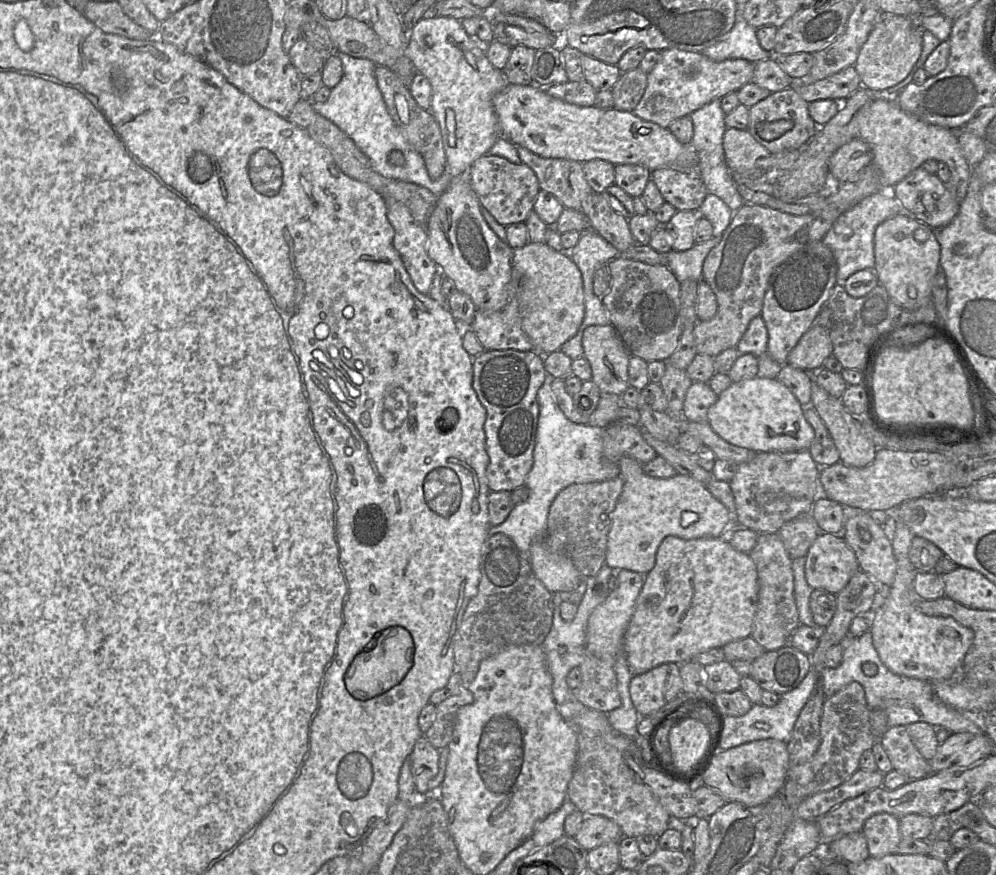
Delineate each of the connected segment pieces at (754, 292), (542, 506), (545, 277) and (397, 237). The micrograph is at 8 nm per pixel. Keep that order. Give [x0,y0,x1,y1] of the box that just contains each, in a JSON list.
[[693,165,881,357],[489,374,620,558],[513,242,585,355],[386,199,438,295]]

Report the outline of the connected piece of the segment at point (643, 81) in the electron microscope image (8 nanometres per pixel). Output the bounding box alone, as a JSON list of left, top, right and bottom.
[612,67,647,112]

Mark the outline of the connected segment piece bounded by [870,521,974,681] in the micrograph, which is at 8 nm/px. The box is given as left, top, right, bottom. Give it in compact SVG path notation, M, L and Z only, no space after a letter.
M896 521L896 529L894 533L894 538L891 541L892 542L892 548L893 553L896 559L897 568L895 573L895 578L893 581L893 584L889 587L889 590L887 591L887 596L882 603L880 607L875 608L872 611L871 617L870 617L870 632L872 636L872 642L874 645L874 648L879 654L879 657L883 664L892 672L903 675L906 677L912 677L916 679L921 680L927 680L927 681L947 681L947 680L961 680L961 671L959 671L959 668L962 667L963 659L969 650L970 646L973 643L974 639L974 632L972 629L965 627L958 623L954 618L949 616L929 616L924 613L922 613L917 607L916 607L916 601L917 598L914 591L913 591L913 582L916 574L916 569L913 567L912 563L909 560L908 553L911 546L911 541L915 535L912 533L912 531L908 528L907 525L905 525L902 521Z

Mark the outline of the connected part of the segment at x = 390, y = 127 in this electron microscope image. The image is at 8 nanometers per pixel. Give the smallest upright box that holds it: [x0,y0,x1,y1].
[311,51,453,197]

